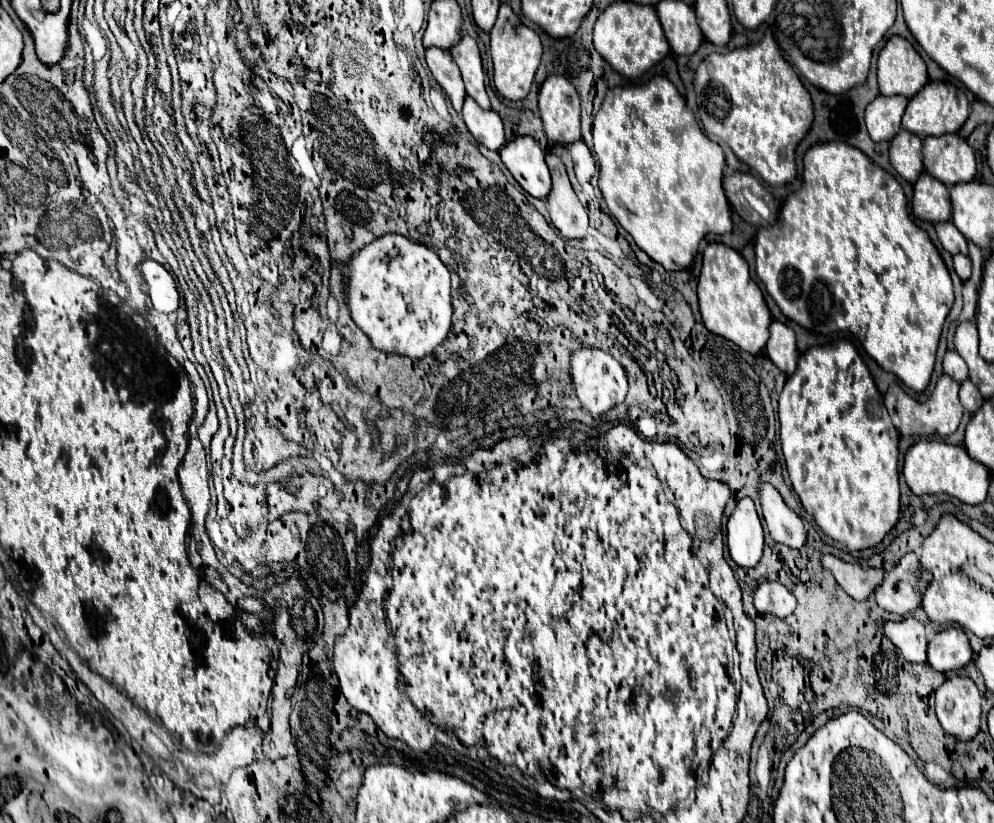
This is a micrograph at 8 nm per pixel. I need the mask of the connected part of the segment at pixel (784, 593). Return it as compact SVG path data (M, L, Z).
M778 579L764 581L754 591L754 607L758 613L770 613L784 619L796 609L796 597Z

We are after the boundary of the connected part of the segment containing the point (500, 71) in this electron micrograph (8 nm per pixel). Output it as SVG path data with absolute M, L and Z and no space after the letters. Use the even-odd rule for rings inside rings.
M506 3L500 5L498 19L490 31L490 57L494 63L494 85L496 85L498 93L512 101L524 99L534 81L534 73L540 65L542 43L540 43L540 37L536 35L536 31L522 25L520 19L516 17L516 13Z

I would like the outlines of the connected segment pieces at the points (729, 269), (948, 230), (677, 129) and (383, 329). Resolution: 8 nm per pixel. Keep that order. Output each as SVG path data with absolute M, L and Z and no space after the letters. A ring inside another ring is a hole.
M710 243L704 249L704 265L698 279L698 301L702 321L708 331L722 335L750 355L758 355L764 351L772 315L766 305L764 293L750 277L746 259L738 251L722 243Z
M944 221L944 223L936 223L936 233L938 239L942 243L942 247L950 253L950 255L968 255L968 247L966 247L966 239L964 235L954 227L952 221Z
M654 77L636 87L614 87L606 93L592 125L594 151L600 163L600 191L612 217L632 235L634 243L668 271L686 269L700 241L708 233L724 235L732 231L730 203L722 189L726 157L718 143L712 143L698 127L692 111L666 77Z
M388 233L388 235L382 235L382 237L374 239L374 241L372 241L370 245L366 245L364 249L360 249L360 251L350 259L350 263L344 265L344 269L346 269L346 277L348 277L348 281L350 281L350 285L348 285L348 307L350 307L352 319L354 319L354 323L370 337L370 341L372 341L372 345L374 345L376 349L382 349L382 351L388 351L388 353L398 353L398 355L408 355L408 357L412 357L412 359L422 359L422 357L426 357L426 355L432 355L434 347L438 347L438 345L442 345L442 343L446 341L446 337L448 337L448 333L450 333L450 323L452 323L450 273L448 273L446 265L438 259L438 255L436 255L430 247L420 245L420 243L414 243L414 241L410 241L410 239L402 237L402 235L396 235L396 233Z

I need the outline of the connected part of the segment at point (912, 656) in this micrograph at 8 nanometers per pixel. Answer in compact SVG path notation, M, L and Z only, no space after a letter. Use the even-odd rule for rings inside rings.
M904 617L900 621L886 621L884 623L886 637L898 647L906 661L910 663L926 663L926 631L924 625L914 617Z

